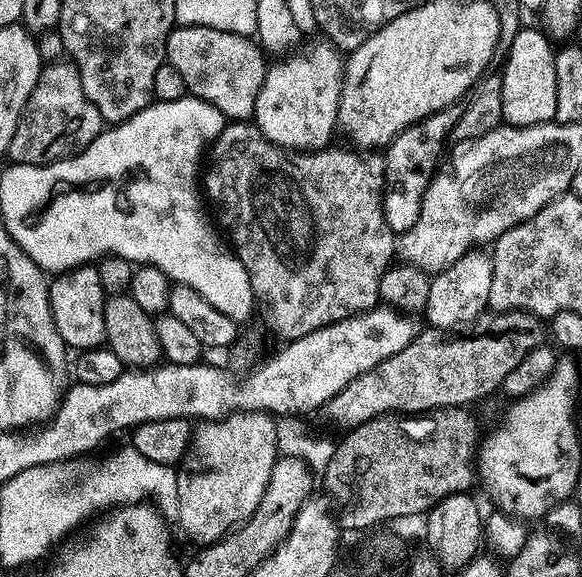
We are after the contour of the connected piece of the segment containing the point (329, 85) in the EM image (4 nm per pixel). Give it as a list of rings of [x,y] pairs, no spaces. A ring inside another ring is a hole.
[[[332,46],[317,47],[306,55],[292,54],[268,68],[255,101],[253,119],[267,141],[286,151],[320,151],[332,144],[338,130],[337,110],[341,96],[343,59]]]

